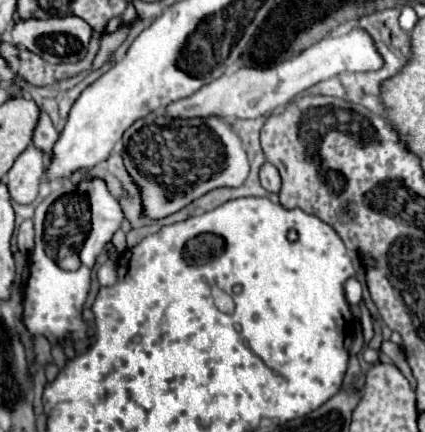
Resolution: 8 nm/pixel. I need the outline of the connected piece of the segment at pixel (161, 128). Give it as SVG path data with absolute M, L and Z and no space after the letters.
M147 114L143 126L129 138L123 162L141 192L143 218L149 220L175 214L215 188L239 188L249 174L241 140L233 128L217 116L171 120L159 114L159 120L151 120L151 114Z

